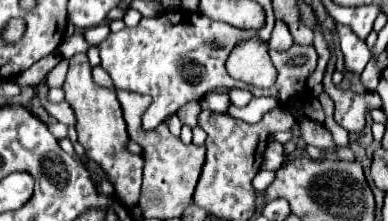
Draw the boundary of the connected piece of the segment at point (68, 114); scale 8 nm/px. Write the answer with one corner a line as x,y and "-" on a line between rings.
38,88
38,98
40,98
40,102
42,102
42,106
50,112
50,116
54,116
58,122
62,122
62,124
66,124
66,126
74,126
76,124
76,118
74,118
74,112
72,112
72,108
68,106
68,102
60,102
60,104
50,104
48,102
48,98
46,98
46,94
48,94
48,88

